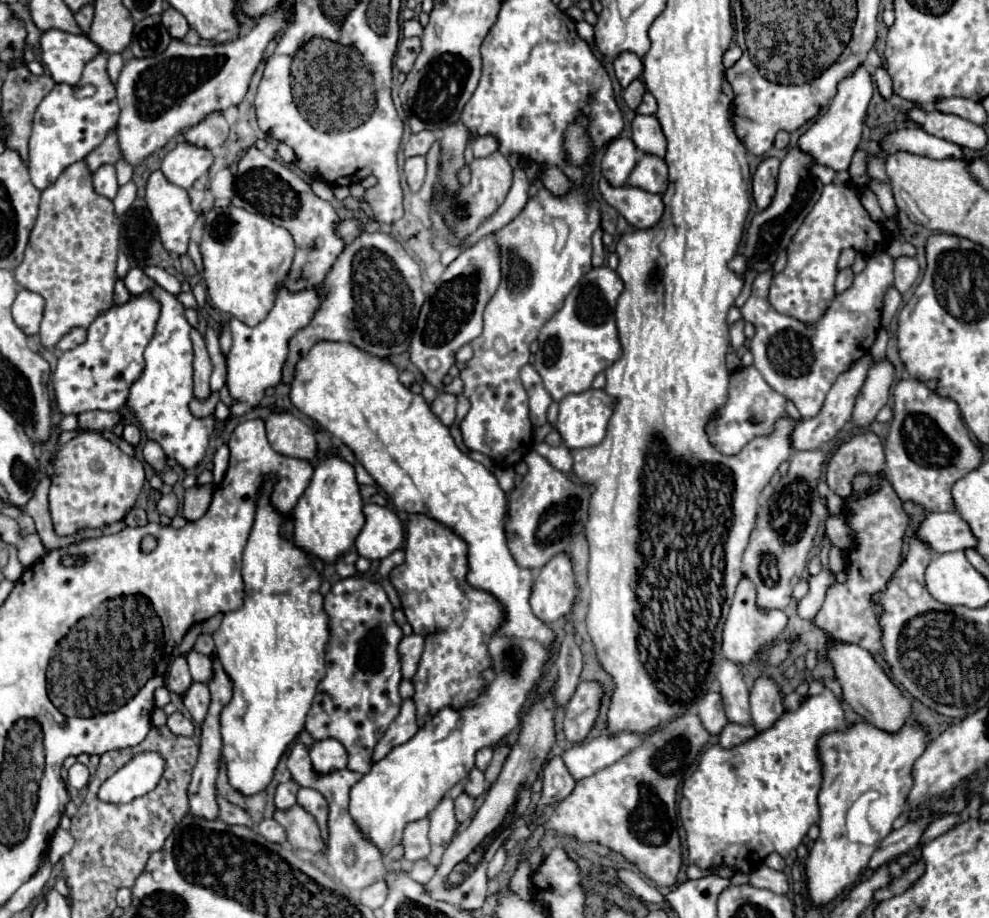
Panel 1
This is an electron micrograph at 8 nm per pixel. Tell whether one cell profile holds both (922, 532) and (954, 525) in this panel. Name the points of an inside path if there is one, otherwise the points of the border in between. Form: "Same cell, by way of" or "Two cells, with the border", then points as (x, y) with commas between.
Same cell, by way of (938, 527)

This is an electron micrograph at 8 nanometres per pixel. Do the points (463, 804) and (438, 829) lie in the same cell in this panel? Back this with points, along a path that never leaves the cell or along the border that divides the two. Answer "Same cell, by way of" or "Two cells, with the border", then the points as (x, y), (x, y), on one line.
Two cells, with the border (454, 800), (455, 819), (457, 820), (458, 826), (460, 828)

